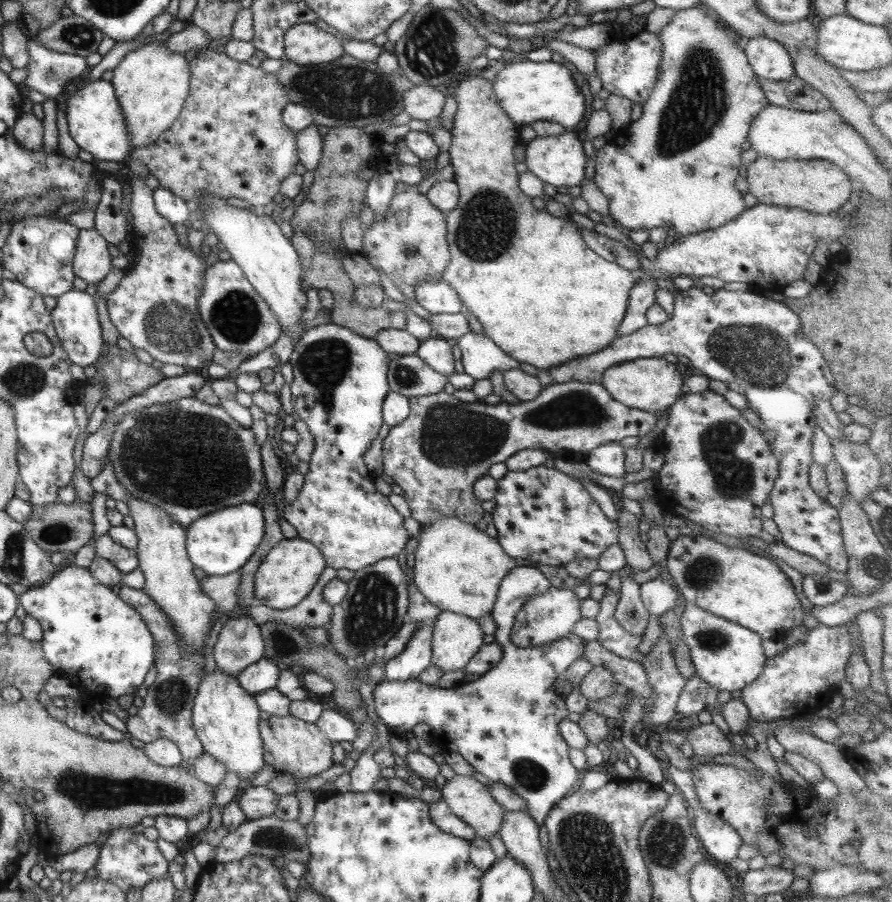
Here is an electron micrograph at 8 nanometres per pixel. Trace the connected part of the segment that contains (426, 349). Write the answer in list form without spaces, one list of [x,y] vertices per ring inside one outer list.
[[[433,335],[419,341],[415,354],[425,361],[427,366],[430,366],[433,371],[448,378],[455,373],[453,367],[456,365],[451,353],[451,344],[441,337]]]

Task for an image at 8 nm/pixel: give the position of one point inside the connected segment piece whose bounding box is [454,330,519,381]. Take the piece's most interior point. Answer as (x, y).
(480, 356)

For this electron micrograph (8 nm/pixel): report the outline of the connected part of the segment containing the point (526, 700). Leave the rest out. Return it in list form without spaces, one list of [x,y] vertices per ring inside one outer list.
[[[515,565],[501,579],[495,603],[490,611],[496,630],[494,642],[500,647],[501,661],[469,684],[441,688],[426,685],[417,678],[406,681],[379,681],[373,687],[373,706],[378,719],[387,728],[396,727],[411,731],[419,723],[429,726],[431,739],[445,752],[457,752],[463,760],[491,782],[499,782],[525,800],[526,813],[542,828],[549,810],[567,794],[573,792],[579,780],[579,772],[568,759],[568,744],[558,732],[558,723],[566,719],[568,712],[564,697],[555,693],[553,682],[575,660],[581,659],[585,642],[573,633],[547,645],[517,647],[511,643],[511,630],[518,609],[531,596],[542,594],[551,588],[547,578],[537,566]]]

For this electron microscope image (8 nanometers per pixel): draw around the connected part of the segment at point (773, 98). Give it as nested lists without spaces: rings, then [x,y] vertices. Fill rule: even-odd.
[[[793,74],[791,78],[773,82],[757,77],[757,85],[772,106],[781,106],[788,110],[801,112],[827,112],[828,101],[815,88],[811,88],[804,80]]]

